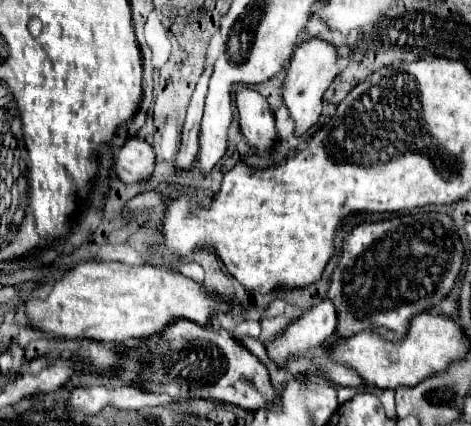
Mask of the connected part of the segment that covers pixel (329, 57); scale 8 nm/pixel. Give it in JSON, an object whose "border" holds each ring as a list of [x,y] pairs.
{"border":[[[312,38],[308,42],[302,42],[296,46],[292,60],[286,68],[282,88],[280,88],[280,98],[290,112],[290,118],[294,120],[294,134],[296,136],[302,136],[310,126],[314,126],[318,122],[320,112],[322,112],[322,96],[324,96],[326,88],[332,84],[334,76],[338,74],[336,62],[338,62],[338,52],[328,42]]]}

